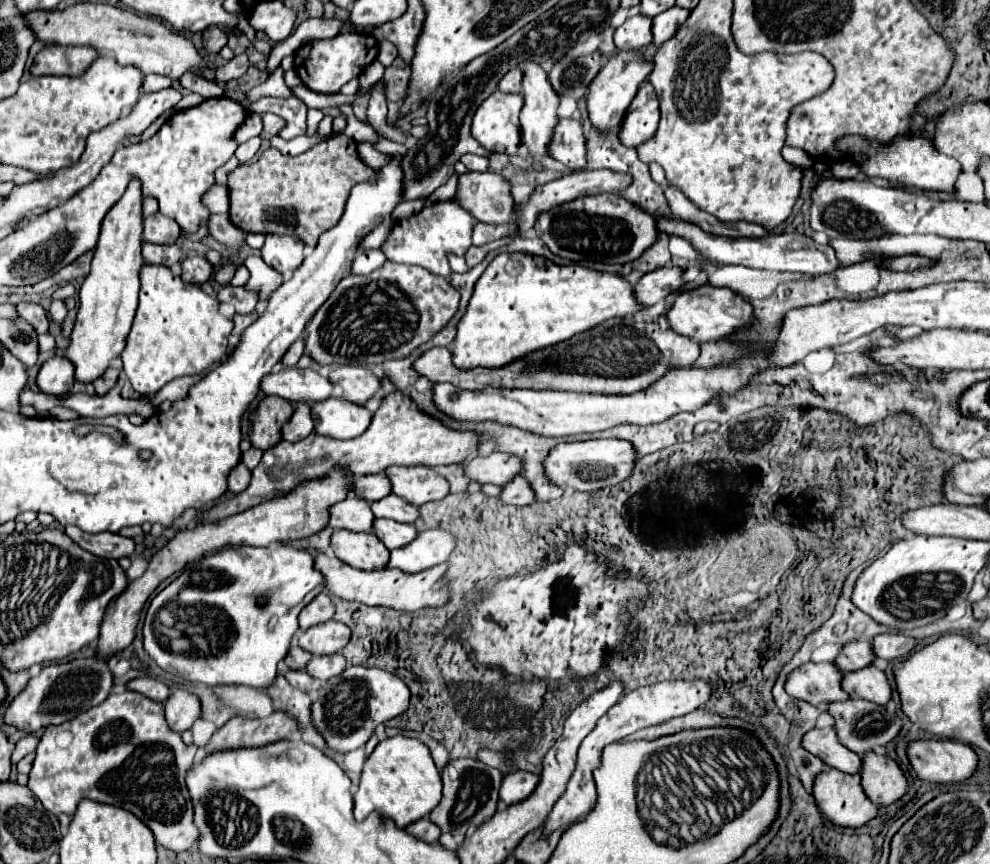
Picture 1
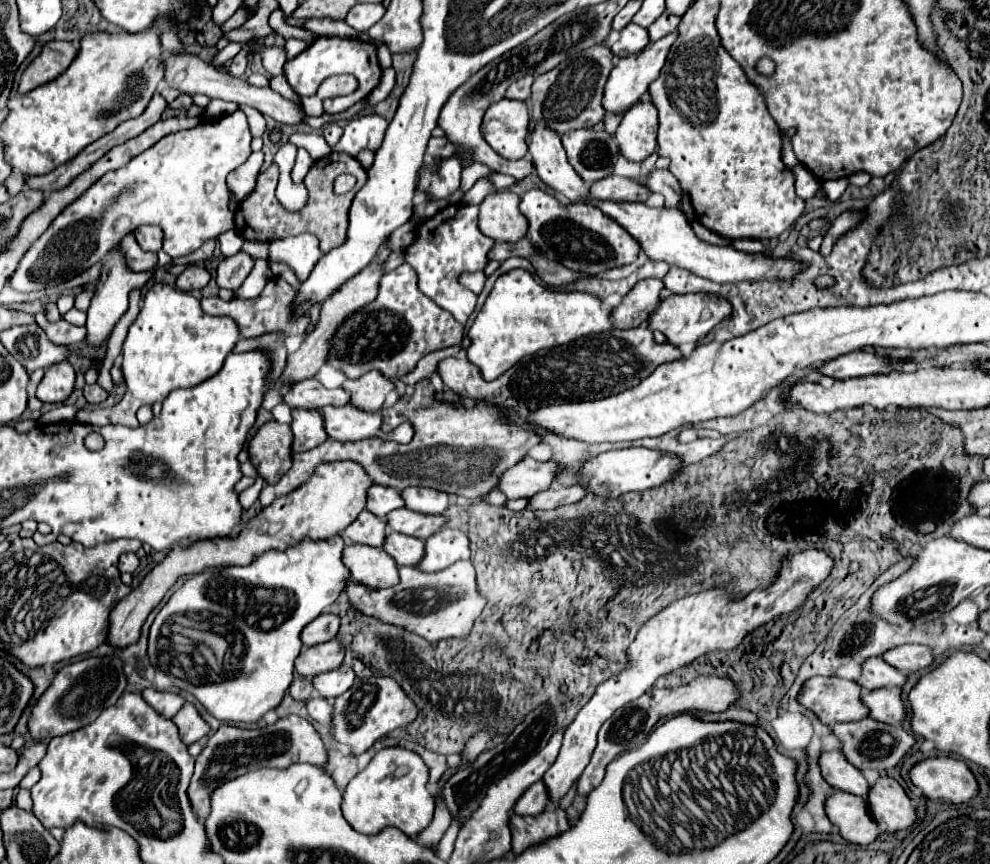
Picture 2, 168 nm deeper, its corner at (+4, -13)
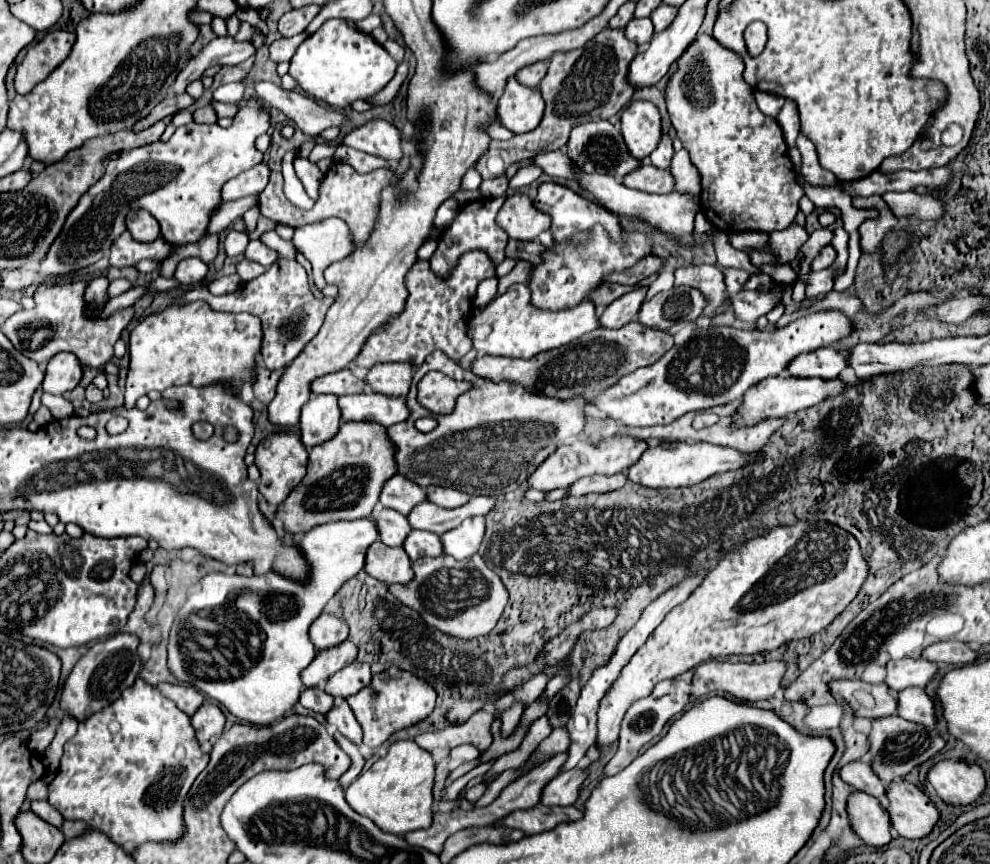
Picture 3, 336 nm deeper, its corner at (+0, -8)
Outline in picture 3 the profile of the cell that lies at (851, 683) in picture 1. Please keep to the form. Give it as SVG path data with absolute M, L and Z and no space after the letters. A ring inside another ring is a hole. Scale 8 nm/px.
M906 688L896 694L896 716L928 726L934 726L934 702L926 696L922 688Z

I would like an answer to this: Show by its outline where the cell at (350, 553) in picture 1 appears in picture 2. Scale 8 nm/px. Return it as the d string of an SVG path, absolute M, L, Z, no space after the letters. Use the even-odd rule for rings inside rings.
M348 545L344 549L344 563L352 577L372 589L384 589L398 583L398 569L394 559L380 547Z

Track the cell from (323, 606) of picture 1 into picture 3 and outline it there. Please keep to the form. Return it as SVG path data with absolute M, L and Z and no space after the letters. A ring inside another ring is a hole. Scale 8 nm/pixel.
M320 614L316 622L310 626L310 640L316 650L324 650L336 646L348 638L348 624L344 618L334 614Z

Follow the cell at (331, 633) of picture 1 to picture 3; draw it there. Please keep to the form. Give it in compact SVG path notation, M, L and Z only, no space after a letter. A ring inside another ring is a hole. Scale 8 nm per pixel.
M346 640L334 648L320 650L316 658L302 670L304 686L322 686L336 670L342 670L356 660L356 646Z

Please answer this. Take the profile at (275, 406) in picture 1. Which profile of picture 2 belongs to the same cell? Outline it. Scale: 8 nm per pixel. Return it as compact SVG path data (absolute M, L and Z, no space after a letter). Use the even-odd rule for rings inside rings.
M270 421L258 429L250 441L250 461L266 483L278 479L290 469L292 463L292 431L290 427Z

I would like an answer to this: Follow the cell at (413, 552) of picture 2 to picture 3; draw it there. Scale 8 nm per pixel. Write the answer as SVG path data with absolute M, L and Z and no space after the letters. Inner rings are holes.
M412 530L406 536L402 548L406 550L406 554L410 556L412 562L418 560L418 558L424 558L424 556L434 558L434 556L442 554L440 538L436 534L432 534L432 532L422 532L422 530Z

